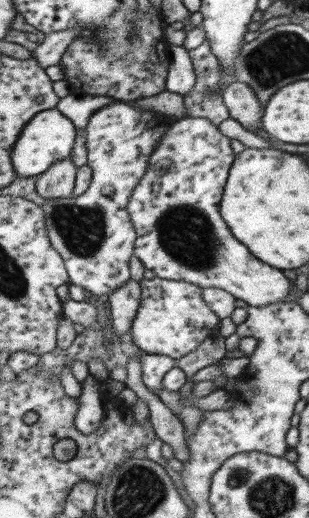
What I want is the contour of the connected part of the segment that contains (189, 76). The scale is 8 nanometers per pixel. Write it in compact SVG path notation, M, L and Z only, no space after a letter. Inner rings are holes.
M171 45L172 63L167 73L165 88L169 92L180 94L187 98L193 84L195 84L195 73L188 50L183 46Z

